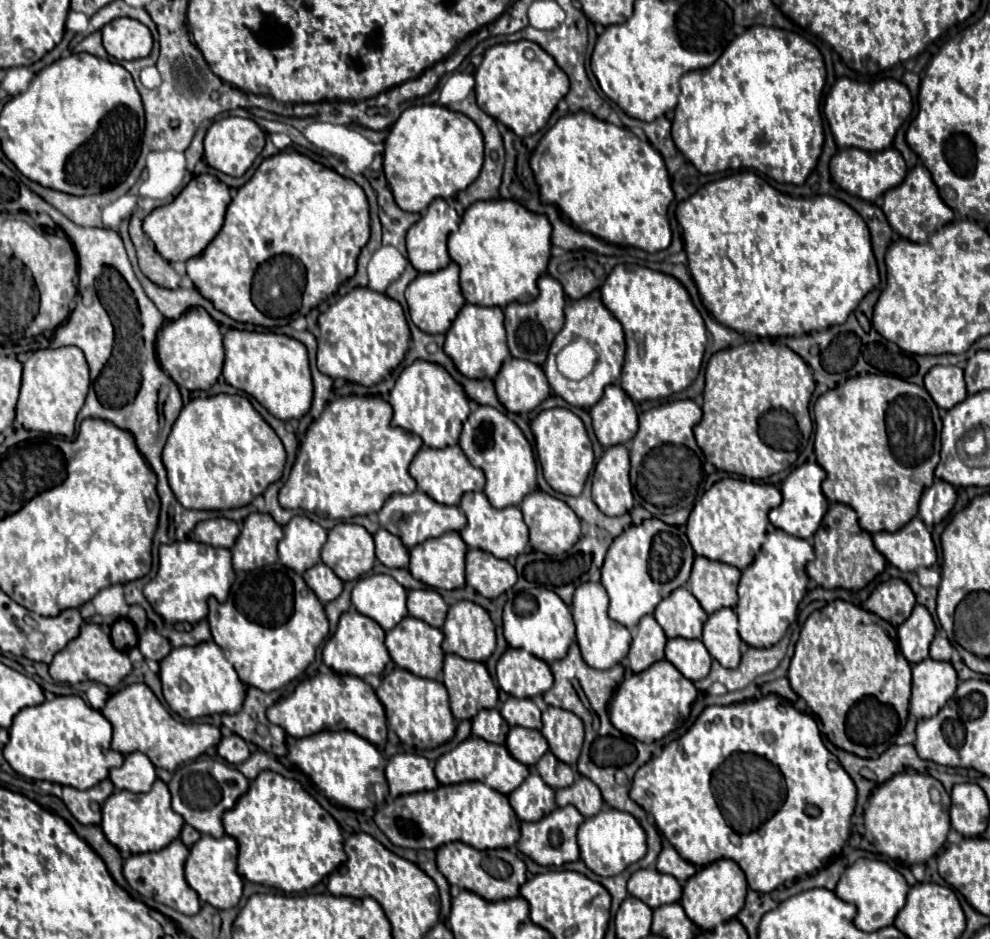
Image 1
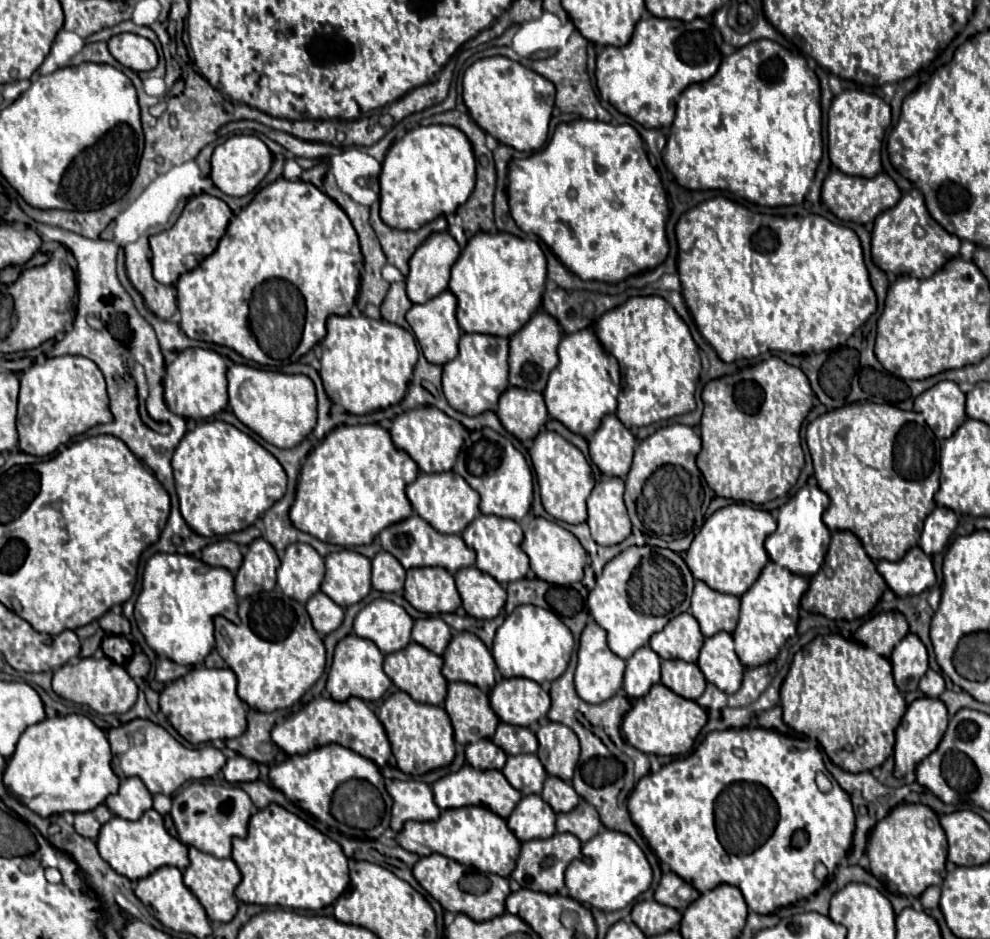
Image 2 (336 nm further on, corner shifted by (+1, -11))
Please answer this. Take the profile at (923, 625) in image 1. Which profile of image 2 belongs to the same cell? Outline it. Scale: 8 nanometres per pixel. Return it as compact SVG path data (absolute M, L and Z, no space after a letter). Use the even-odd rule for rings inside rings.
M907 634L891 654L891 666L893 666L893 678L897 688L905 692L917 690L917 684L921 676L927 672L927 650L919 636Z

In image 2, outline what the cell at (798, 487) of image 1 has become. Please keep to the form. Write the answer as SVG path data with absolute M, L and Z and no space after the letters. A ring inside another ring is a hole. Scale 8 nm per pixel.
M803 486L787 504L779 508L777 530L765 540L765 550L769 558L781 568L795 572L797 576L813 578L815 572L819 572L819 568L823 566L831 540L831 532L821 518L827 506L829 506L829 496L823 490L819 490L817 486Z

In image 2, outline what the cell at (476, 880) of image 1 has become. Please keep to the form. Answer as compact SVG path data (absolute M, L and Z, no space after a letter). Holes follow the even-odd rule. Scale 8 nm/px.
M431 854L431 856L419 858L419 862L413 866L413 876L421 884L421 888L425 888L445 910L449 910L453 914L465 914L475 922L483 922L483 920L501 916L505 912L505 898L511 892L509 880L495 876L495 874L487 874L491 886L483 894L469 894L469 892L459 890L459 880L465 876L465 866L461 866L459 862L455 862L447 856L441 856L441 854Z

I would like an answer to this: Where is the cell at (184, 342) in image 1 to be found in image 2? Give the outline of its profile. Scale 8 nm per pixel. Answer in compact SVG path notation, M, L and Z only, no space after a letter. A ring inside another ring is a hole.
M187 348L177 354L175 362L167 366L167 374L163 380L165 386L165 404L167 408L181 416L203 420L215 416L227 406L227 364L221 354L205 348Z

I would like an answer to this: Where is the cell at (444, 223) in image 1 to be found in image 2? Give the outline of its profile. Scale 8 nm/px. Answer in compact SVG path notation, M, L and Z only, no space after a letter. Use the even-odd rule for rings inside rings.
M431 234L413 254L407 276L407 296L413 304L423 304L447 290L449 270L459 258L459 244L447 234Z

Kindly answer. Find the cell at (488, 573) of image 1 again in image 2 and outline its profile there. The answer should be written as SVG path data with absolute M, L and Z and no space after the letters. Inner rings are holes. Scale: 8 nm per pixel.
M475 566L459 570L455 574L455 582L463 600L463 608L473 618L495 618L505 606L507 592L493 576Z

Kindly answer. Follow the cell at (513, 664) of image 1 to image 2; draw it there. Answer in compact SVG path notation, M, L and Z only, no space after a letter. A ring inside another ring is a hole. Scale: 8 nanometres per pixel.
M527 678L501 680L489 692L489 702L501 722L525 728L547 716L551 706L549 694L537 682Z

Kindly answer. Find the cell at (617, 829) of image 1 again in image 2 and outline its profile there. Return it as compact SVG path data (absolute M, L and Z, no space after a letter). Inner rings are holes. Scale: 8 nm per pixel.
M601 830L595 838L583 844L581 854L583 856L573 860L565 872L567 894L579 904L593 906L601 912L615 912L631 904L651 886L651 866L643 850L627 834L615 830Z

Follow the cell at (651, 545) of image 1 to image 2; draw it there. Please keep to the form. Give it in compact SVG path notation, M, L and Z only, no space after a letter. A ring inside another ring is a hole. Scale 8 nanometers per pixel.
M631 546L605 564L597 586L587 598L587 606L593 620L607 632L611 652L627 660L655 632L661 632L667 620L689 612L691 592L693 576L679 554L663 548Z

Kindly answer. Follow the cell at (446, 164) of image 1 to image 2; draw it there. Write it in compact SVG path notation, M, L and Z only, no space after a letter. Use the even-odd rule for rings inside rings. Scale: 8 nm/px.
M433 124L409 130L397 140L382 162L381 220L399 230L419 230L437 216L447 216L461 206L475 186L475 156L463 132Z

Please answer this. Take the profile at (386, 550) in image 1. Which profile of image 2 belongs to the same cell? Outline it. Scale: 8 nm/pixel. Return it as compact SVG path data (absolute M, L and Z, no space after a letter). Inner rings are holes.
M381 550L373 560L373 588L379 592L403 592L405 568L399 564L395 556Z

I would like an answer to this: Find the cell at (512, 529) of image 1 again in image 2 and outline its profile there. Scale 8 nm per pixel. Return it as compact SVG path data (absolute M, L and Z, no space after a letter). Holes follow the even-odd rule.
M477 516L461 534L465 544L475 550L477 554L477 568L491 574L499 584L509 584L515 580L521 580L529 572L529 560L527 554L521 550L523 542L523 530L515 520L499 518L499 516Z

